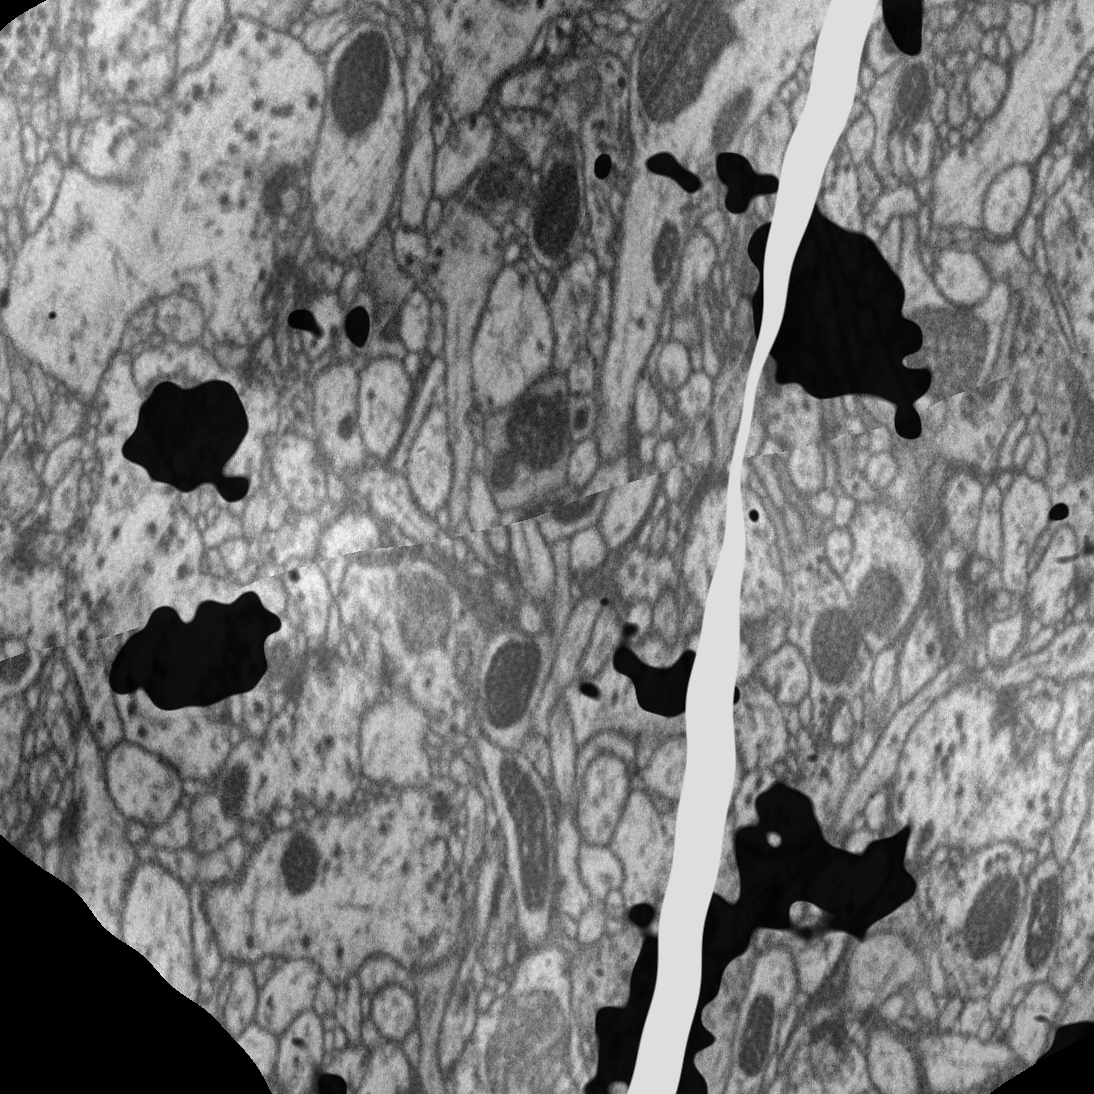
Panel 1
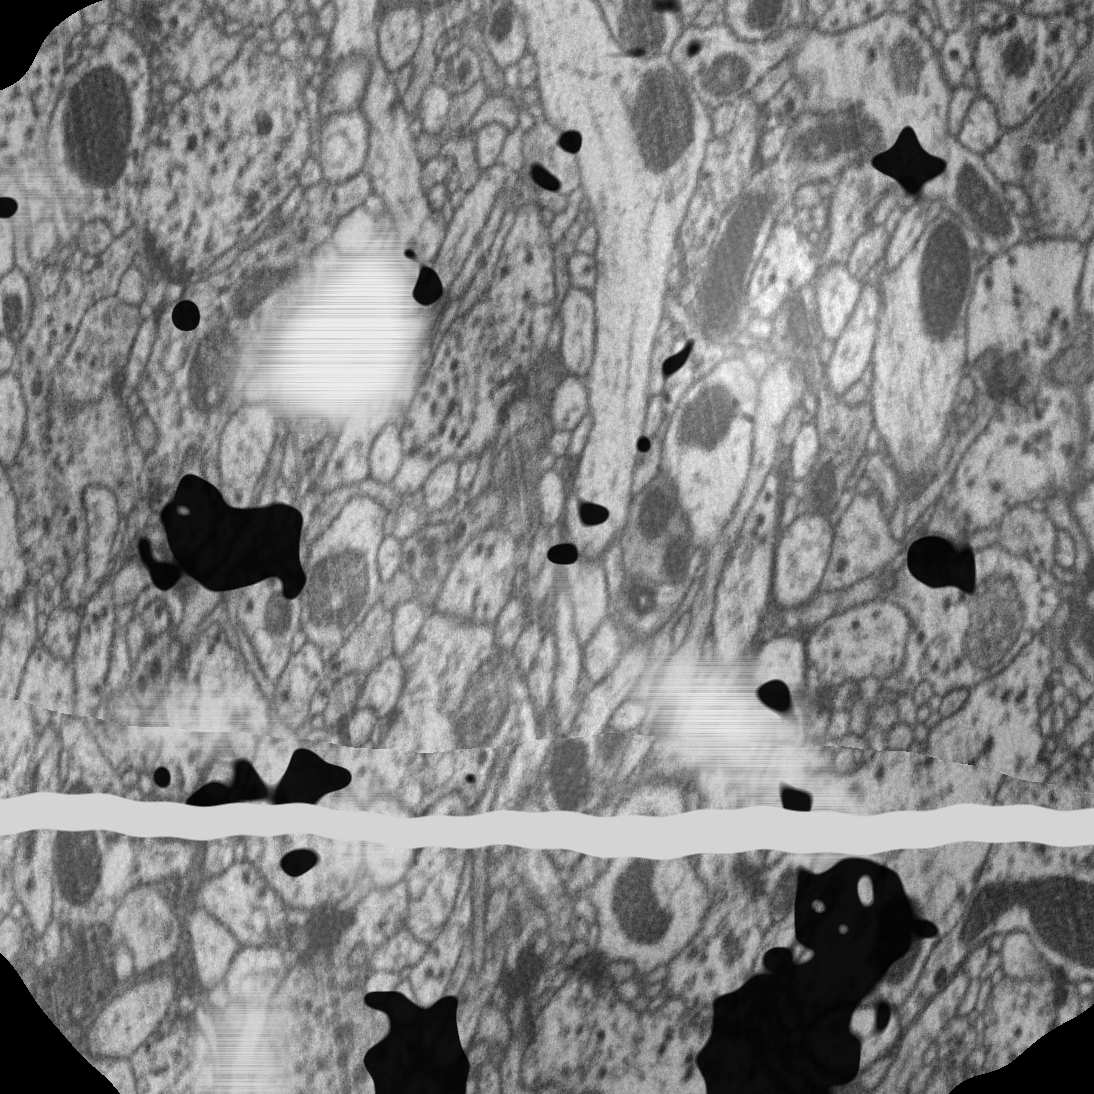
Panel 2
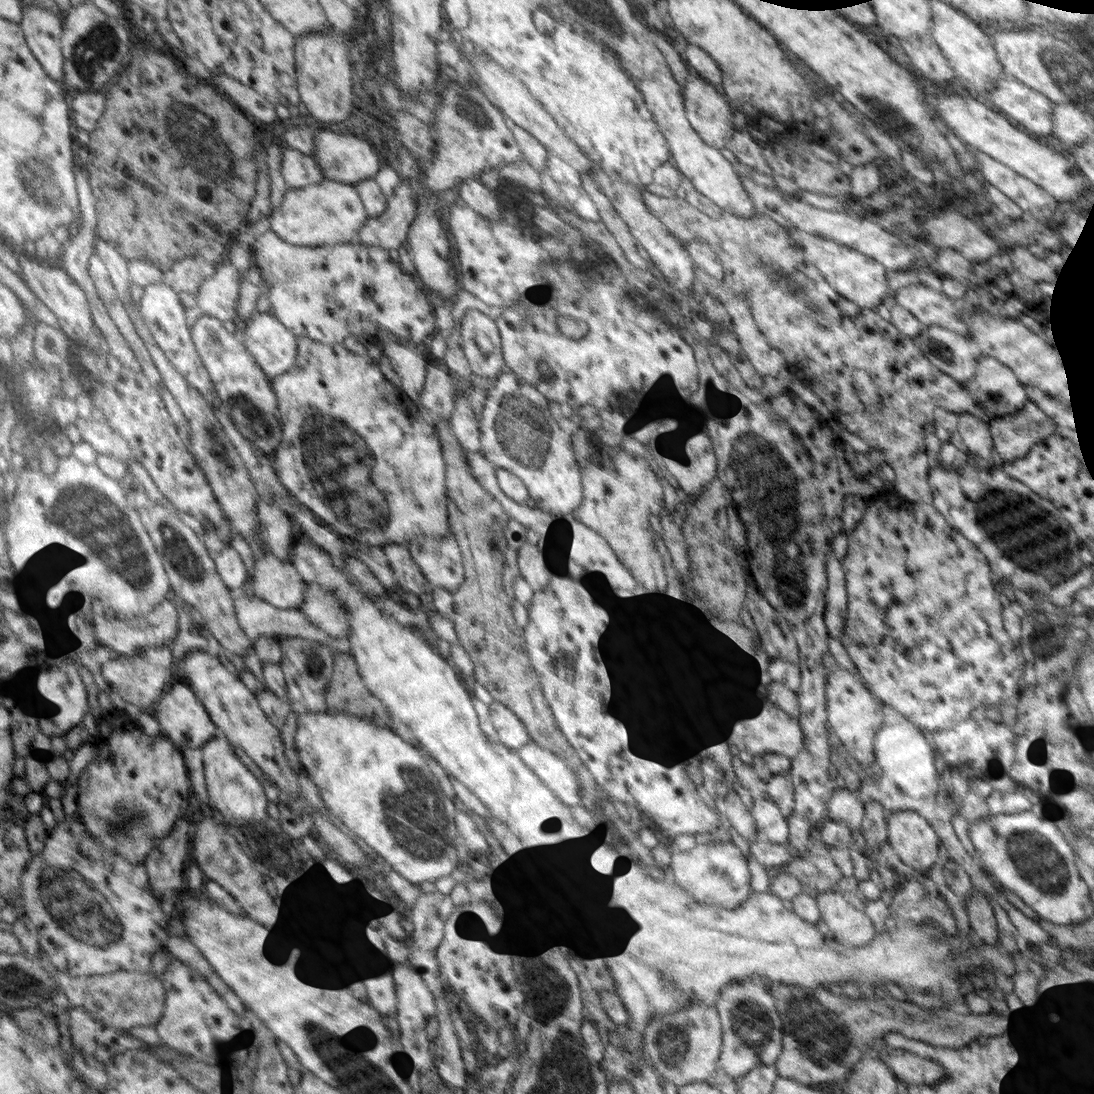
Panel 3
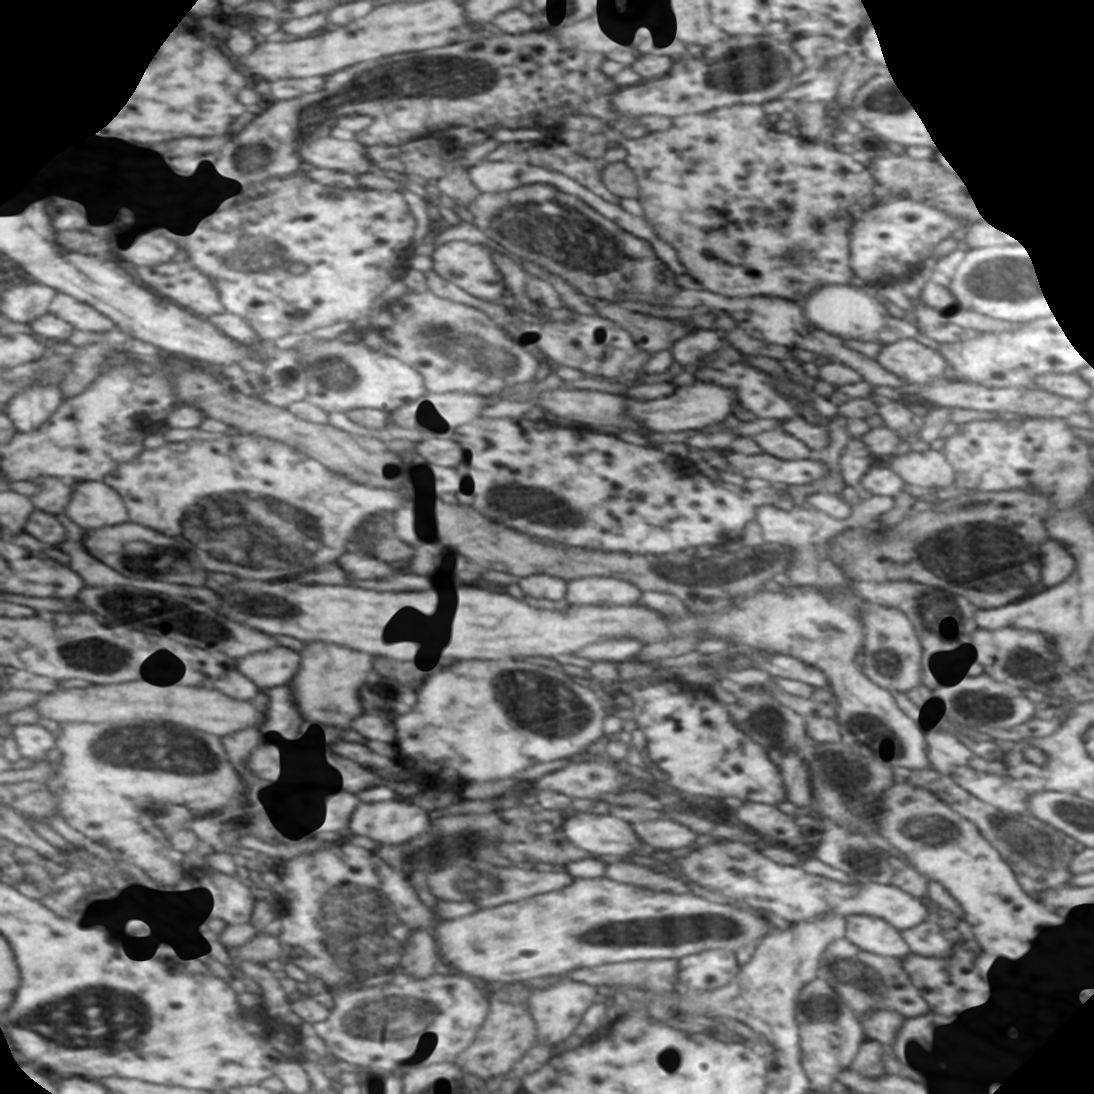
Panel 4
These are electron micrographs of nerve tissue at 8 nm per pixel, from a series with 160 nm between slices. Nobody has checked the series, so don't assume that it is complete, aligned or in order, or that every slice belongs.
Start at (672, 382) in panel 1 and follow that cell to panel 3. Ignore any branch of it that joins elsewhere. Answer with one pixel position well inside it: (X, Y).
(509, 729)

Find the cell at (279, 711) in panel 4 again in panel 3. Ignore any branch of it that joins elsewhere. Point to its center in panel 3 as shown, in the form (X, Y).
(257, 617)

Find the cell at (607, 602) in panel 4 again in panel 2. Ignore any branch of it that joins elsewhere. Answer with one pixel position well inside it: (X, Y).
(577, 351)

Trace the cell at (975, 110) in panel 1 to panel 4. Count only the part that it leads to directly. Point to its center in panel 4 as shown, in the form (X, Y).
(910, 362)

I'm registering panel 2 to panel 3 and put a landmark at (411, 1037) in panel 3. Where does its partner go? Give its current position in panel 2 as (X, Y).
(877, 286)

